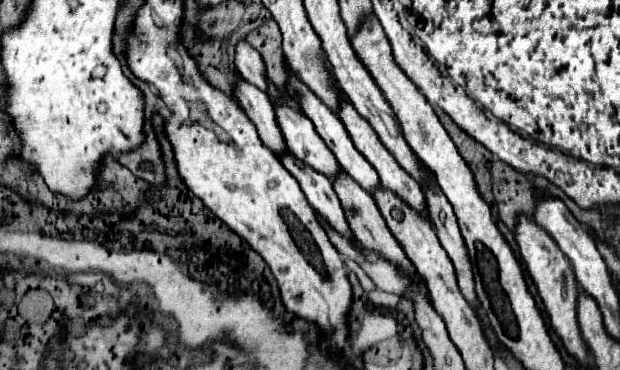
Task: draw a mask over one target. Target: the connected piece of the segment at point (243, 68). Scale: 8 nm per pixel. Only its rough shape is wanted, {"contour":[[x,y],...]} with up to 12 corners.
{"contour":[[241,41],[235,63],[245,81],[269,93],[265,63]]}

